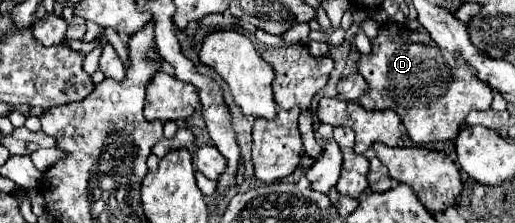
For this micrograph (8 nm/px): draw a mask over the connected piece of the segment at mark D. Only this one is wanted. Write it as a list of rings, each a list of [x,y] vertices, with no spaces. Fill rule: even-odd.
[[[388,22],[380,28],[378,36],[372,38],[372,52],[366,56],[360,56],[358,60],[358,72],[366,78],[370,90],[362,94],[360,104],[366,110],[394,110],[404,126],[412,142],[416,144],[428,144],[428,142],[446,142],[454,140],[466,120],[466,116],[472,110],[490,110],[492,104],[492,90],[482,82],[480,78],[474,78],[474,70],[470,66],[462,66],[458,62],[458,54],[450,54],[448,50],[442,50],[434,46],[434,40],[422,26],[416,30],[410,30],[406,24],[394,24]]]

